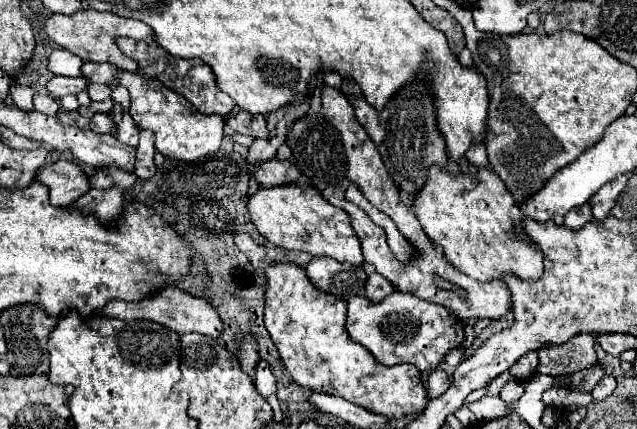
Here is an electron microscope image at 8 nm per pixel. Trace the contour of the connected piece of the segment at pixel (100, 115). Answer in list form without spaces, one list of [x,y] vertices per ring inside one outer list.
[[[97,112],[97,114],[93,114],[91,124],[89,124],[89,128],[91,128],[93,132],[99,132],[99,134],[107,134],[107,132],[111,132],[113,126],[115,126],[115,124],[113,124],[111,116],[105,114],[105,112]]]

